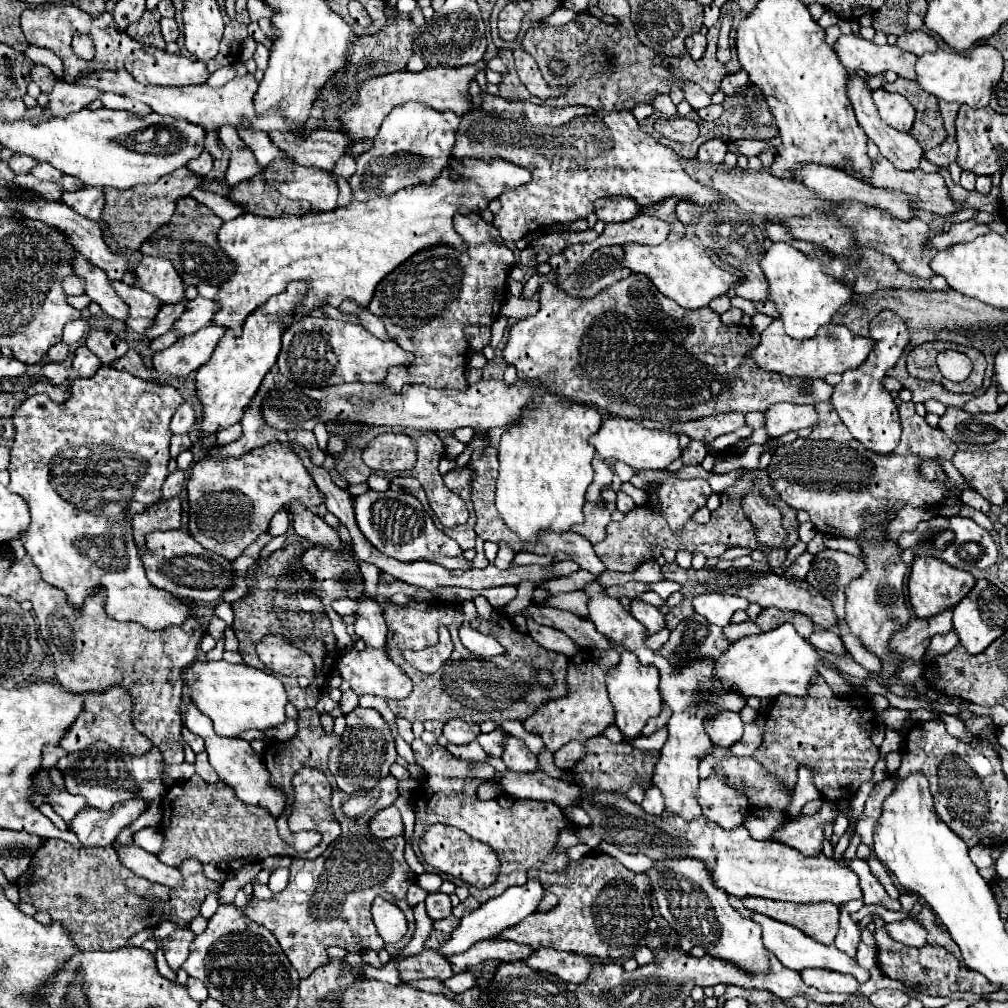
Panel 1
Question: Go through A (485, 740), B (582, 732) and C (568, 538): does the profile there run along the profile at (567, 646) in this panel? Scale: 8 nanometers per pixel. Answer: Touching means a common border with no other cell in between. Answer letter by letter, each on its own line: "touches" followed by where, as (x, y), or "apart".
A: apart
B: touches (576, 654)
C: apart

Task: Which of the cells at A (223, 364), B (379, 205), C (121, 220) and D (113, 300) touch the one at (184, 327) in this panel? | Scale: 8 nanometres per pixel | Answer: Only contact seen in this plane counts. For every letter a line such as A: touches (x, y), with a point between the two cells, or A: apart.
A: apart
B: touches (217, 308)
C: apart
D: apart

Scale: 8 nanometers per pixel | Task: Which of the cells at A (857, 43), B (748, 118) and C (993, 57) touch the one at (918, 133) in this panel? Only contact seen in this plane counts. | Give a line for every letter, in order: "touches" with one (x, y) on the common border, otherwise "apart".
A: touches (906, 78)
B: apart
C: touches (925, 90)

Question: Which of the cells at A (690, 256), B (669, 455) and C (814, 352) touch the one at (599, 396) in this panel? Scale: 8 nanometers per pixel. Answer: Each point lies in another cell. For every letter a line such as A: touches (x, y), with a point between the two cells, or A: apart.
A: touches (665, 295)
B: touches (626, 418)
C: touches (775, 371)

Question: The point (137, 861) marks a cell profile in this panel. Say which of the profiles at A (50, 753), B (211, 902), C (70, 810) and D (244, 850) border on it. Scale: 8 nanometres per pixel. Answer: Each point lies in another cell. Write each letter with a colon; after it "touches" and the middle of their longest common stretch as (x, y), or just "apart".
A: apart
B: apart
C: apart
D: touches (165, 863)

